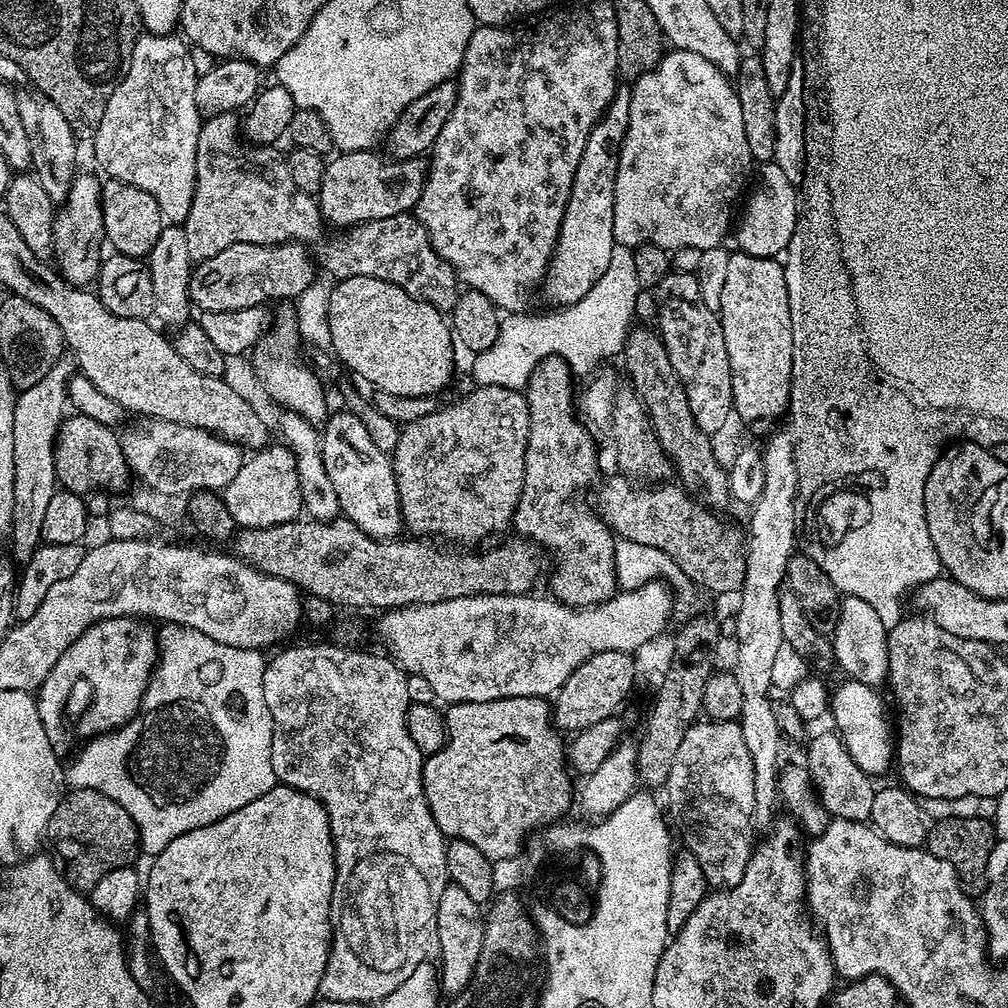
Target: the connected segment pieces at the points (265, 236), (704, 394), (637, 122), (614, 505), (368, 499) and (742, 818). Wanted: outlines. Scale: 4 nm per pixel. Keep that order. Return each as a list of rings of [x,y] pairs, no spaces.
[[[227,112],[217,116],[209,116],[201,123],[198,134],[198,150],[196,151],[196,181],[194,182],[194,198],[190,202],[190,214],[183,222],[184,237],[186,238],[186,250],[193,262],[209,260],[218,254],[218,250],[226,250],[226,246],[234,246],[238,242],[250,242],[251,244],[286,244],[289,242],[309,242],[316,240],[326,229],[326,221],[320,215],[319,203],[309,193],[303,192],[291,180],[290,170],[287,168],[286,156],[279,152],[276,146],[253,146],[251,143],[242,142],[242,124],[236,112]]]
[[[669,272],[654,290],[656,297],[655,323],[660,323],[658,335],[664,341],[674,362],[674,370],[684,384],[690,410],[694,410],[694,422],[703,432],[717,434],[734,416],[732,407],[732,379],[730,378],[730,354],[726,354],[726,338],[722,338],[720,317],[706,302],[702,302],[702,290],[698,290],[695,275],[690,272]]]
[[[668,50],[665,51],[664,56],[660,59],[660,63],[656,65],[655,68],[650,69],[646,74],[635,77],[634,83],[631,85],[632,97],[630,98],[630,126],[626,130],[626,138],[624,139],[624,145],[620,147],[620,161],[618,162],[618,170],[616,171],[616,189],[614,190],[614,238],[618,244],[625,244],[626,246],[634,249],[640,244],[653,244],[659,248],[667,248],[669,250],[673,248],[718,248],[725,243],[724,235],[729,235],[730,225],[734,220],[734,212],[732,216],[732,203],[736,199],[739,201],[741,199],[742,193],[745,191],[744,188],[744,175],[748,172],[748,164],[753,163],[750,150],[747,148],[746,144],[746,133],[745,127],[742,122],[742,109],[739,105],[738,94],[734,87],[733,81],[729,77],[724,75],[723,70],[717,66],[714,62],[710,62],[706,58],[702,58],[702,54],[694,54],[693,52],[681,52],[679,50]]]
[[[615,474],[604,485],[595,489],[594,508],[604,525],[612,529],[619,539],[638,542],[642,546],[654,546],[662,550],[690,578],[697,589],[705,588],[708,592],[724,592],[727,588],[739,590],[744,585],[746,570],[746,532],[736,524],[727,524],[723,515],[709,508],[707,503],[693,498],[683,487],[672,482],[664,482],[659,486],[634,486],[633,481],[623,474]]]
[[[345,410],[335,412],[323,421],[318,433],[326,478],[330,478],[334,494],[338,494],[343,519],[352,520],[358,530],[376,540],[395,540],[401,535],[402,521],[389,453],[374,446],[369,432],[354,414]]]
[[[704,718],[691,724],[682,738],[682,743],[678,745],[678,754],[674,754],[674,766],[670,766],[670,774],[664,783],[663,791],[668,792],[666,812],[670,817],[671,827],[678,836],[680,831],[680,836],[684,839],[683,847],[690,854],[694,854],[698,866],[702,866],[702,874],[706,874],[709,885],[713,889],[723,890],[742,882],[742,874],[746,874],[748,859],[752,856],[754,847],[754,762],[746,750],[746,741],[742,739],[739,723],[735,720]]]

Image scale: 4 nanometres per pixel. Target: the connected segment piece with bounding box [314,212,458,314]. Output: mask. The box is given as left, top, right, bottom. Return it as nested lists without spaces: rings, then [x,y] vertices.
[[[399,212],[390,218],[368,220],[337,231],[325,244],[314,248],[314,256],[328,276],[345,280],[355,276],[378,278],[406,290],[414,298],[451,313],[458,295],[456,271],[437,254],[426,230],[412,212]]]

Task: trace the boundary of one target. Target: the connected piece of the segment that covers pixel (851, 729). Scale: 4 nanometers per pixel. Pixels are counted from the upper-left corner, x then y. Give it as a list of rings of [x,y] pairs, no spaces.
[[[847,679],[830,696],[830,716],[834,718],[844,748],[851,760],[873,778],[891,769],[895,757],[894,730],[886,718],[886,708],[878,693],[875,687]]]

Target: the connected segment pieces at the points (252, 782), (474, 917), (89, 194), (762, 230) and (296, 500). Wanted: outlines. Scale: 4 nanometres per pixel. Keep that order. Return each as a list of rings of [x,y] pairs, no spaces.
[[[164,624],[158,632],[158,659],[156,667],[152,669],[152,676],[144,688],[144,697],[140,699],[140,711],[131,716],[120,728],[103,733],[87,741],[88,745],[72,760],[72,765],[67,765],[66,780],[72,788],[89,788],[106,794],[130,814],[130,818],[140,831],[140,848],[149,854],[160,852],[174,838],[186,834],[190,830],[198,830],[202,826],[210,826],[226,814],[234,814],[234,810],[242,810],[246,802],[254,802],[266,790],[276,787],[278,781],[274,774],[274,766],[270,762],[270,742],[272,741],[272,719],[270,710],[266,710],[266,698],[262,694],[262,678],[266,656],[263,651],[254,648],[239,648],[226,646],[222,642],[214,642],[214,638],[206,638],[206,634],[198,634],[193,628],[183,628],[180,624]]]
[[[445,883],[442,894],[438,898],[436,911],[436,927],[434,944],[440,947],[440,964],[438,963],[438,988],[445,997],[451,998],[460,993],[472,981],[474,966],[478,962],[478,954],[482,950],[485,917],[480,916],[481,905],[466,894],[457,884]]]
[[[83,174],[73,176],[72,183],[68,185],[68,196],[63,204],[55,209],[52,218],[51,255],[56,256],[54,264],[60,275],[73,286],[91,285],[102,263],[101,253],[96,253],[96,247],[102,244],[104,235],[100,205],[102,180],[99,175],[96,176],[83,176]]]
[[[773,162],[761,163],[759,165],[760,173],[756,176],[756,185],[747,193],[746,199],[743,201],[744,213],[739,213],[738,223],[734,228],[734,236],[736,232],[735,247],[741,252],[750,254],[751,256],[770,256],[773,258],[779,257],[781,254],[788,251],[788,243],[790,238],[794,238],[794,230],[796,229],[796,219],[800,213],[800,202],[798,199],[797,185],[786,178],[781,167]]]
[[[270,444],[255,451],[245,459],[238,474],[222,490],[222,497],[224,506],[239,527],[264,529],[297,519],[302,512],[303,500],[297,462],[292,452],[281,444]]]

